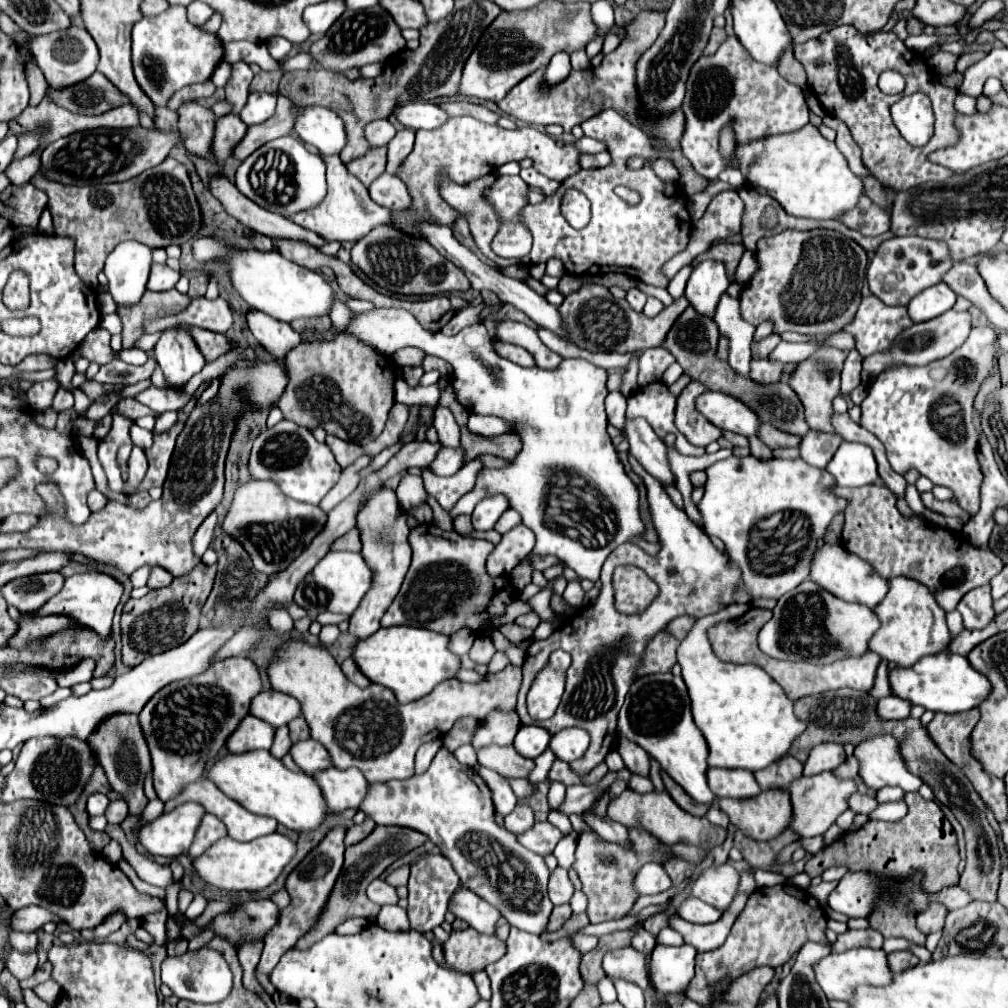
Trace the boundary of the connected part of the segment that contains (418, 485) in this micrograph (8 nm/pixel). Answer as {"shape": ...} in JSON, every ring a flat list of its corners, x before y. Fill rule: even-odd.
{"shape":[[405,474,397,486,397,500,401,504,403,510,413,508,415,504,425,502,425,488,423,488,423,480,421,476,413,476,413,474]]}

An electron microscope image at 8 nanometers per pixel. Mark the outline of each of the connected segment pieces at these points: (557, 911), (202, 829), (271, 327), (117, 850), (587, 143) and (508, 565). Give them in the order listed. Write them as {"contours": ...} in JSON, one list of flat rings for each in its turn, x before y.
{"contours":[[[563,904,563,906,555,906,551,916,549,916,549,926,547,926,547,932,553,932,553,930,559,930,567,920,571,918,571,906,569,904]],[[205,814,205,818,201,820,201,826,197,830,197,836,195,836,193,844,191,844,189,856,191,858,201,856,207,848,211,848,211,844,215,844,217,840,221,840,225,836,227,836,225,824,219,818,215,818,213,814]],[[249,310,247,324,257,338,257,342,277,360,287,358,287,354,299,346,301,336,287,322,275,320,259,310]],[[111,840,110,843,100,852,104,860,111,864,117,864,122,858,122,848,116,840]],[[583,136,581,140,577,140,575,146,581,152,587,152,587,154,597,154,597,152,603,152,607,148,603,140,595,140,595,138,589,138,589,136]],[[519,524,517,528,503,534,503,540,495,546,495,550,487,560,487,572,491,576,509,574,519,564,519,560,525,558,533,548,535,548,535,534,527,526]]]}

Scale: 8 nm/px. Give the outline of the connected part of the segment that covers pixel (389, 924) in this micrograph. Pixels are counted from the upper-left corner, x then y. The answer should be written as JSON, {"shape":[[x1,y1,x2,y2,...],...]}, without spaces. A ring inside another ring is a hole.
{"shape":[[383,906,377,916,377,924,385,930,409,930,405,910,399,906]]}

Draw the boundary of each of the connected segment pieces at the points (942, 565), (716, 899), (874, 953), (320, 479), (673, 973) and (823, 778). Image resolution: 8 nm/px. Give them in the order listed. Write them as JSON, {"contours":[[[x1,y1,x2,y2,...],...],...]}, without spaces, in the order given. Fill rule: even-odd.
{"contours":[[[871,484,861,488,833,488,837,496,847,498,849,506,845,510,843,546,857,554,859,558,871,562,881,576,895,578,905,576,925,584,937,604,951,612,959,600,973,588,985,586,1003,570,1003,562,989,550,973,548,967,540,959,538,951,530,929,526,921,516,905,518,897,510,895,494,891,494,883,484]],[[719,864,705,868,697,880,693,880,693,894,713,904,721,910,727,910,731,900,735,898,735,890,739,884,739,872,731,864]],[[851,948,841,954,829,954,819,964,815,964,815,978,817,984,823,988,829,1000,845,1000,849,1002,853,996,855,986,871,984,871,986,885,986,891,982,891,970,887,966,887,954,883,950,871,948]],[[281,420,257,436,249,458,249,470,253,478,273,480,283,494,309,504,319,504,341,476,341,466,329,446,325,442,317,442,309,428,297,426,291,420]],[[657,944,651,956,651,982,659,996,667,992,683,994,683,990,693,978,695,954,697,950,689,944,683,946]],[[823,772,823,774,815,774,811,778,799,778,791,784,791,802,793,802,793,822,791,828,803,836,803,838,811,838,811,836,821,836,827,832,827,828,835,822,835,818,845,812,849,808,849,798,857,792,857,784,855,780,843,780,837,778,833,772]]]}

